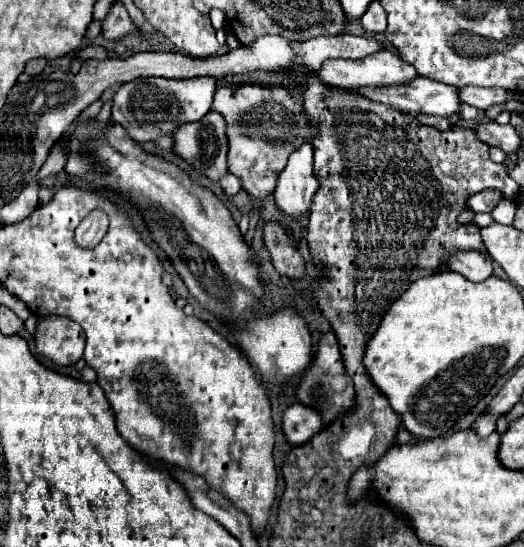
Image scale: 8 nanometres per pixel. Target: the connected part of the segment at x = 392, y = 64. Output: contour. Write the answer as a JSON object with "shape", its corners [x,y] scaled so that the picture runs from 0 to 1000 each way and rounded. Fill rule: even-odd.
{"shape":[[[719,93],[681,112],[628,108],[613,119],[605,141],[616,155],[674,163],[697,155],[773,152],[773,144],[796,141],[796,130],[746,93]]]}

